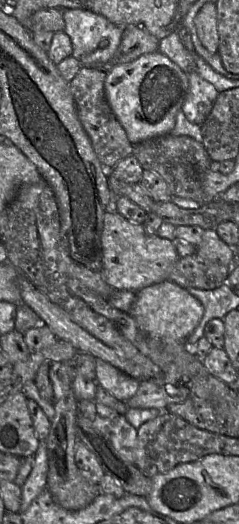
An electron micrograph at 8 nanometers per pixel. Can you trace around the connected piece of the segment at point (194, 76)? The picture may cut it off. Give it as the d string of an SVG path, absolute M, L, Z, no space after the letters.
M195 70L187 73L189 91L181 110L190 122L202 125L211 113L220 92Z

